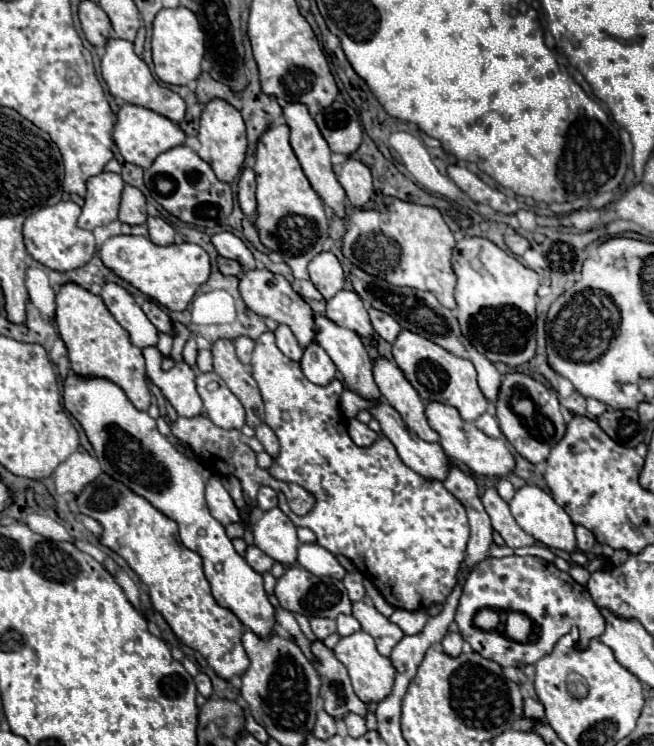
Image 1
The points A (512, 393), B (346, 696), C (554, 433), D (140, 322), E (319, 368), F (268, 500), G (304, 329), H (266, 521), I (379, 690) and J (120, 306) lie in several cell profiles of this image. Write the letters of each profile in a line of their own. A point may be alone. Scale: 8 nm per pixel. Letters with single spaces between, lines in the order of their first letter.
A C
B
D J
E
F
G
H
I

